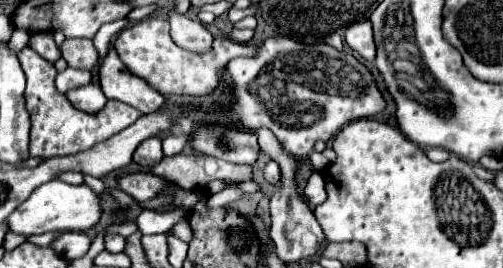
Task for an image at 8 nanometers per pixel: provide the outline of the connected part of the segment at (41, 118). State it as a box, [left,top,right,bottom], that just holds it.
[19,47,141,159]

